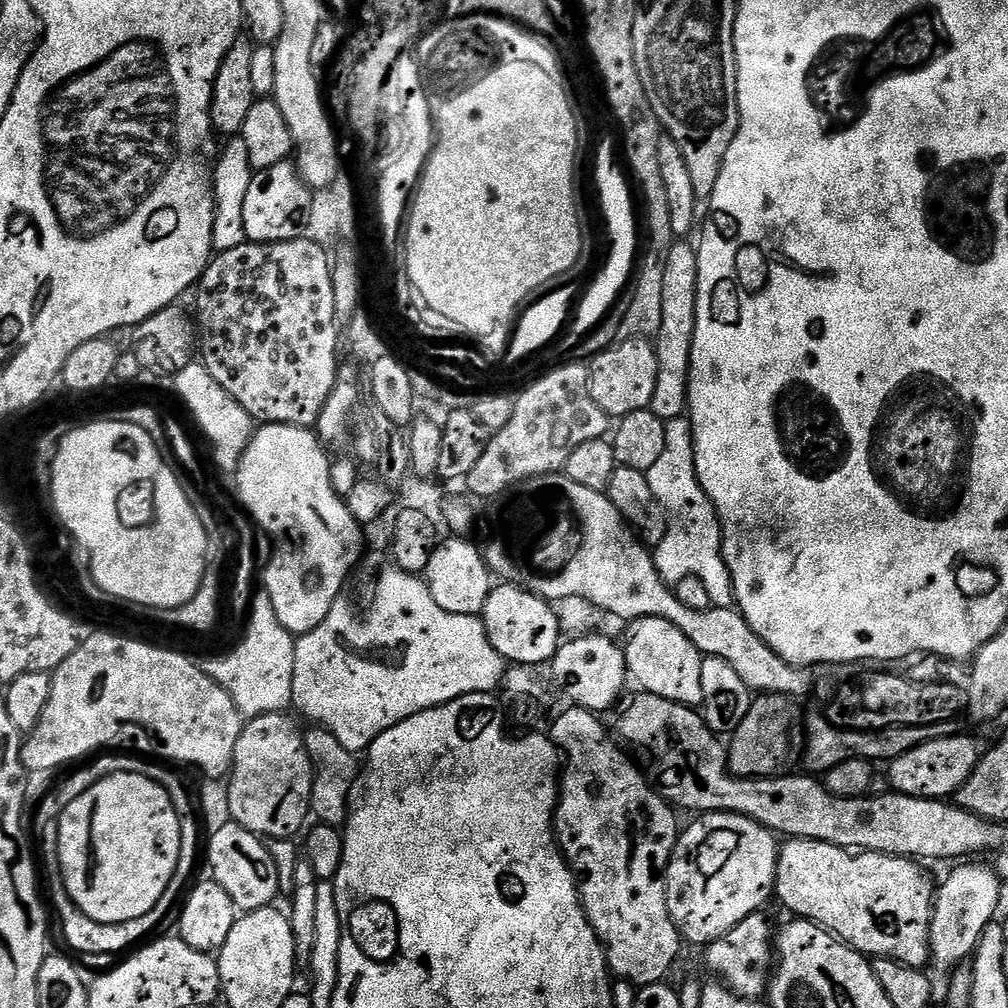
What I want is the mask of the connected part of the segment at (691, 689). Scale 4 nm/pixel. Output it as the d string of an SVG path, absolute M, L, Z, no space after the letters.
M643 616L627 625L628 633L622 639L624 660L628 664L628 675L642 692L649 692L658 698L684 704L688 708L702 705L702 662L704 656L666 618Z

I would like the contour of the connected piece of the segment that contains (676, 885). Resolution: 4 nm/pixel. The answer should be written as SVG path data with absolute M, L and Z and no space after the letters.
M709 812L701 815L688 829L679 833L668 870L664 874L664 889L668 903L668 917L680 931L681 937L692 944L707 946L730 934L742 918L761 911L764 903L773 899L776 891L776 867L780 857L777 833L764 828L737 812Z

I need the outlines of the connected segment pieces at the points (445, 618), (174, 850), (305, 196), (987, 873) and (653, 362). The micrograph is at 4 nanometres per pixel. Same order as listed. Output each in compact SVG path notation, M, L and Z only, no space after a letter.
M388 566L388 569L381 574L376 580L376 589L372 592L372 601L368 604L368 609L361 616L356 616L356 608L347 598L341 598L334 602L330 614L314 630L303 633L295 641L296 649L294 650L294 674L293 674L293 698L292 704L304 711L304 716L313 725L325 728L327 732L332 732L342 746L353 754L367 753L368 747L376 741L378 737L386 730L398 726L406 718L414 714L424 712L428 708L436 708L440 704L445 704L451 700L457 700L459 696L474 694L475 692L495 693L496 687L500 688L502 681L505 679L506 661L490 646L490 638L484 632L484 622L480 616L467 616L466 614L450 614L434 602L430 594L427 583L419 575L404 572L401 568Z
M115 772L90 786L80 796L63 805L64 813L56 824L58 830L58 856L60 875L69 900L76 903L99 924L117 924L142 918L158 906L158 898L166 894L170 878L178 866L180 853L180 815L170 802L163 783L151 780L139 772Z
M291 159L253 171L250 190L246 190L246 206L242 206L245 237L254 244L301 239L312 197L313 193Z
M964 862L959 866L953 867L956 869L945 878L944 885L941 888L939 885L938 891L934 896L928 947L930 949L931 963L933 965L936 963L938 967L945 968L945 970L951 970L957 964L965 963L975 953L976 945L980 943L980 936L986 930L986 926L997 919L996 907L1000 904L1002 881L991 867L982 868L970 864L973 863Z
M620 340L593 356L588 369L588 389L598 406L610 418L651 409L654 382L658 382L658 358L648 340Z

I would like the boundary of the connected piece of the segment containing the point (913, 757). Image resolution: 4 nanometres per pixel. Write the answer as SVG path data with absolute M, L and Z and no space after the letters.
M962 734L927 741L887 765L893 784L891 787L904 796L924 796L928 800L951 797L948 796L951 792L952 795L959 793L960 787L968 781L981 755L981 749L976 749L975 742Z

